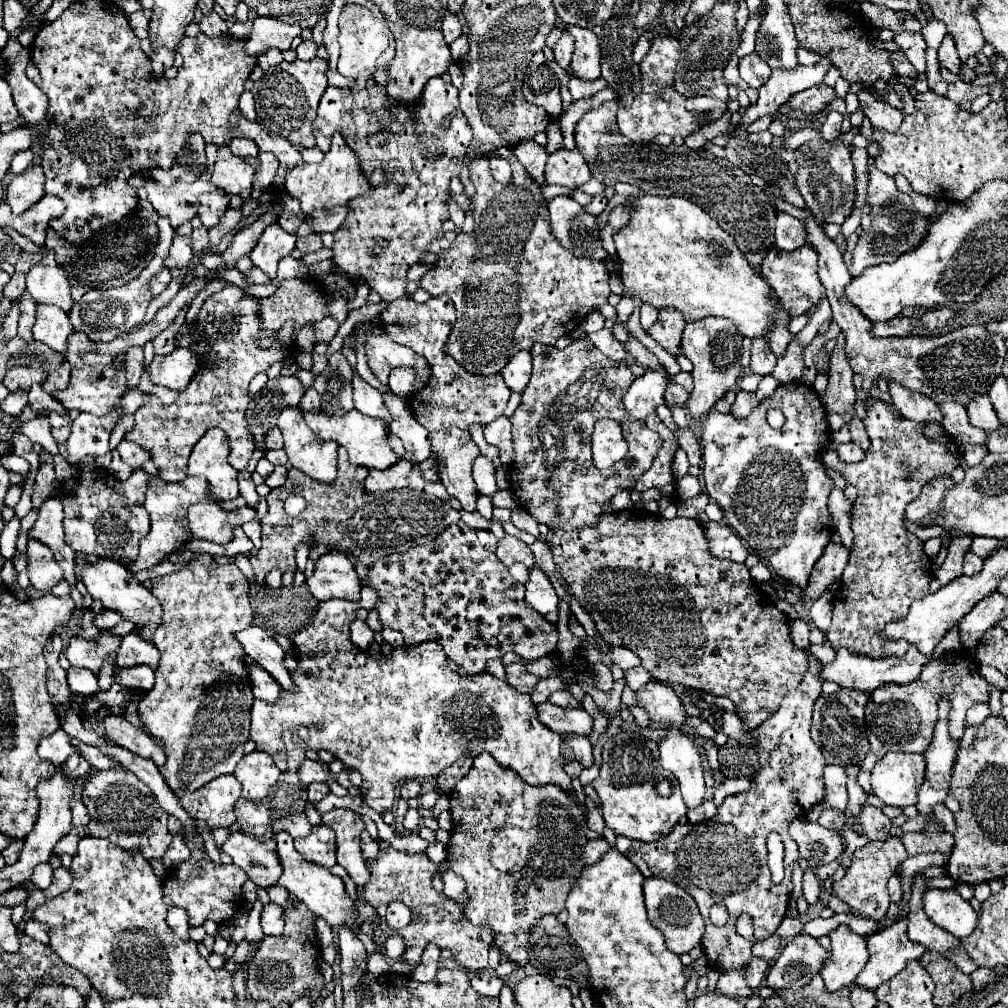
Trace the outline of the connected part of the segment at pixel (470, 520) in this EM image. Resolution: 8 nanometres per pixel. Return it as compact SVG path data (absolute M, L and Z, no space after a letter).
M461 510L459 512L461 514L461 520L465 522L465 524L469 524L471 528L483 528L483 530L489 530L491 528L491 522L487 520L487 518L483 518L477 510L475 512L465 512L465 510Z

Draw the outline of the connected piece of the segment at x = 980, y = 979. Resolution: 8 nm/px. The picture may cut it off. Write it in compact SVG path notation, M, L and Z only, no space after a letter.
M979 968L971 974L971 980L973 980L975 990L981 990L981 986L987 986L989 982L997 980L997 972L991 970L991 968Z

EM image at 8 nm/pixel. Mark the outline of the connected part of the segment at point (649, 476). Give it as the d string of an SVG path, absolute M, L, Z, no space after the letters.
M649 416L647 424L651 428L655 428L655 432L661 434L663 446L657 452L657 458L655 458L655 464L651 466L651 472L645 472L645 476L637 482L635 490L643 492L643 488L651 488L653 486L653 488L659 488L665 494L665 498L675 500L675 482L673 482L673 476L671 476L671 462L673 462L673 456L675 456L675 452L679 448L677 446L677 438L655 416Z

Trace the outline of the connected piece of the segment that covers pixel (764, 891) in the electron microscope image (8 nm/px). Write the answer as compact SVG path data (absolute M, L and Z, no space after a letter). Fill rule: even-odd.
M809 656L809 670L801 684L783 698L779 710L767 722L755 728L753 734L761 746L757 754L763 764L745 794L727 796L719 806L717 816L711 820L699 824L677 824L671 834L657 842L637 842L625 836L617 836L615 842L615 848L627 856L645 878L657 876L671 880L695 898L705 920L705 934L701 940L705 958L709 966L721 974L717 980L717 992L729 998L749 998L755 992L745 982L745 966L751 958L753 942L737 934L735 922L741 914L749 914L753 918L755 940L763 940L777 930L789 910L793 864L799 858L799 848L787 834L787 820L805 816L825 796L825 758L809 734L811 710L823 684L819 678L819 666L819 660ZM770 833L777 833L784 846L785 876L781 884L771 882L767 866L765 838ZM713 904L723 904L727 908L729 920L725 926L715 926L709 920L709 908Z

